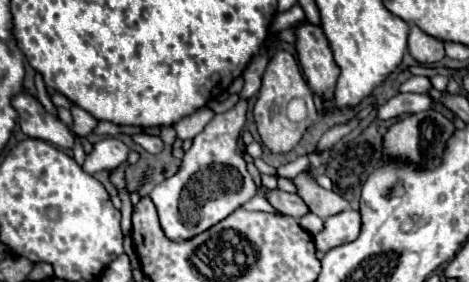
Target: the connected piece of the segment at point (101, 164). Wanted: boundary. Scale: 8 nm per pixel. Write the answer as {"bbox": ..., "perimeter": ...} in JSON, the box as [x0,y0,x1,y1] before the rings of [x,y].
{"bbox":[82,136,128,174],"perimeter":[[[108,136],[108,138],[102,138],[100,142],[94,144],[94,148],[86,156],[86,162],[82,164],[82,168],[88,174],[96,174],[102,170],[114,170],[126,158],[128,158],[128,146],[122,140]]]}

